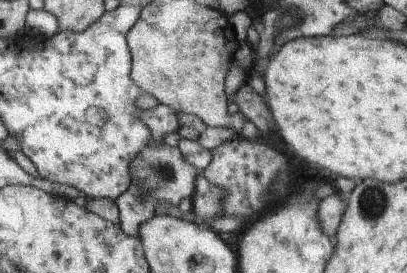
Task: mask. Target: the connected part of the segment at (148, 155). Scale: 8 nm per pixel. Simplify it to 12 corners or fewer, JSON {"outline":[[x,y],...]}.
{"outline":[[152,140],[114,201],[139,238],[162,203],[193,198],[201,172],[178,147]]}

